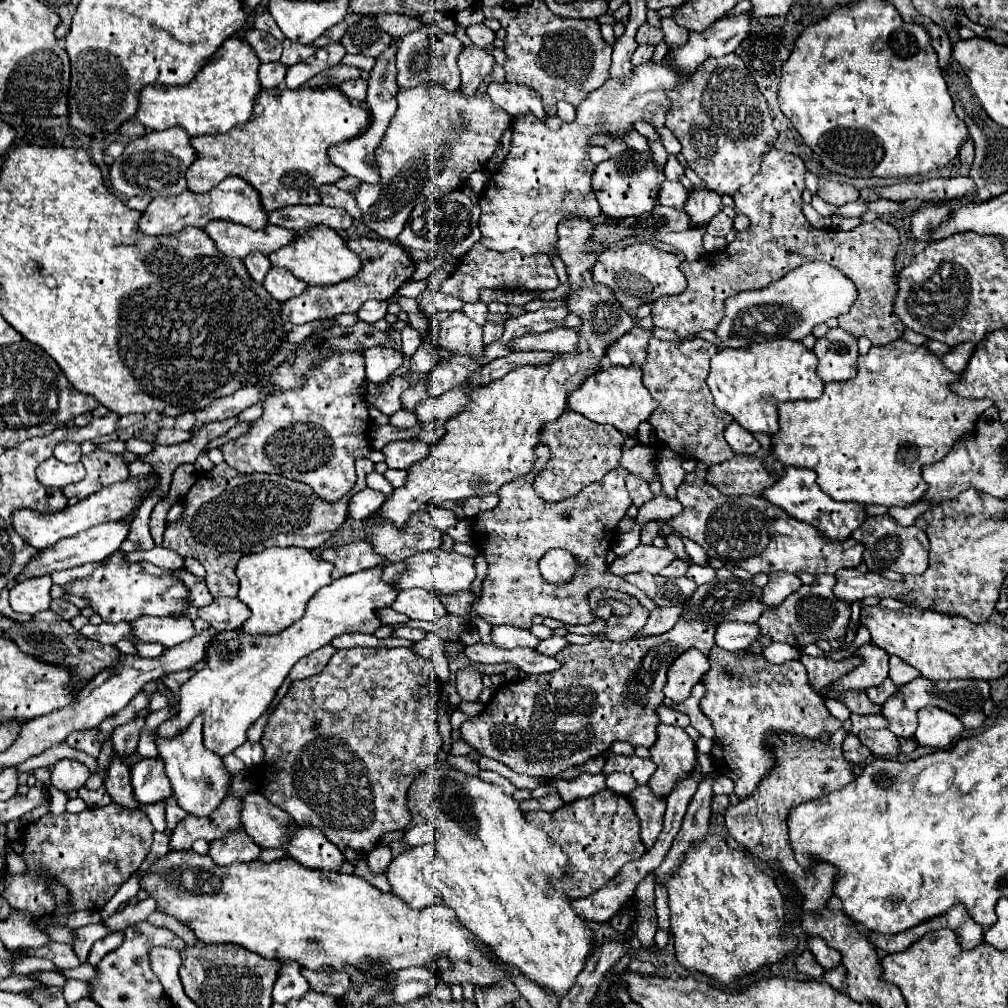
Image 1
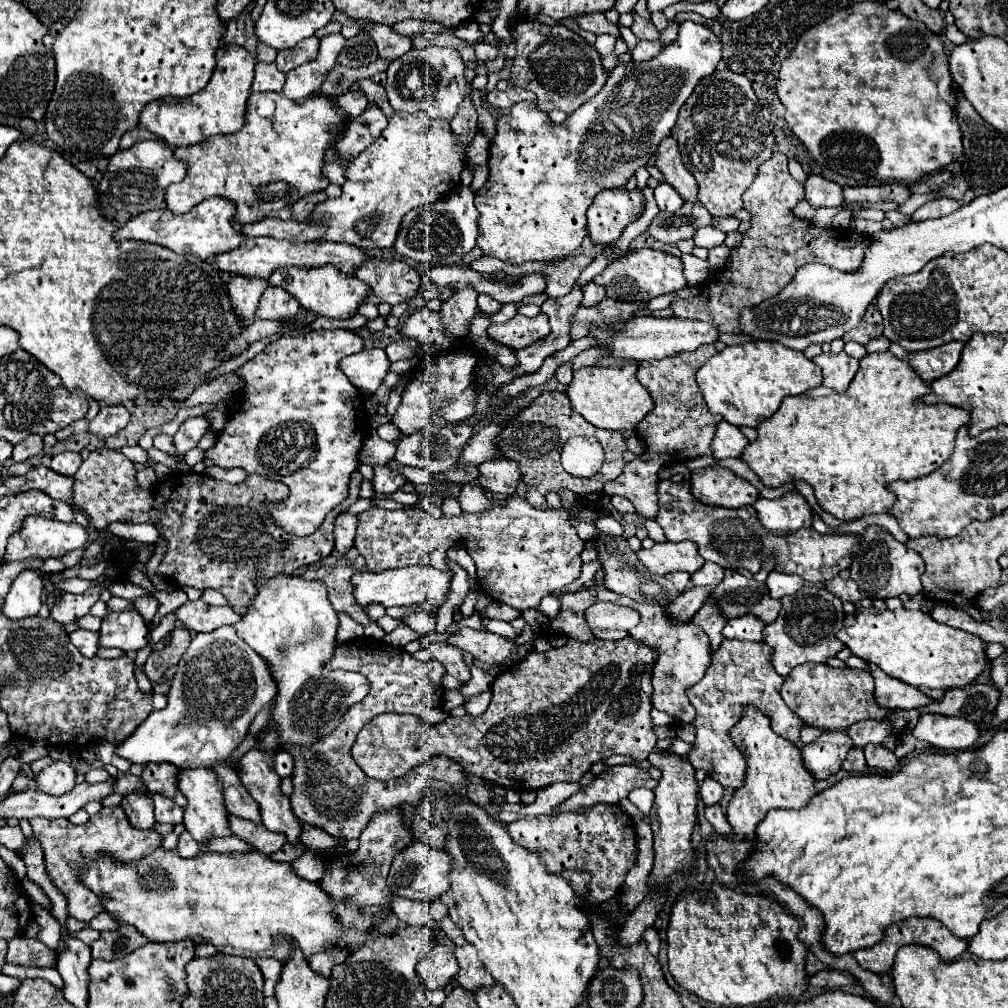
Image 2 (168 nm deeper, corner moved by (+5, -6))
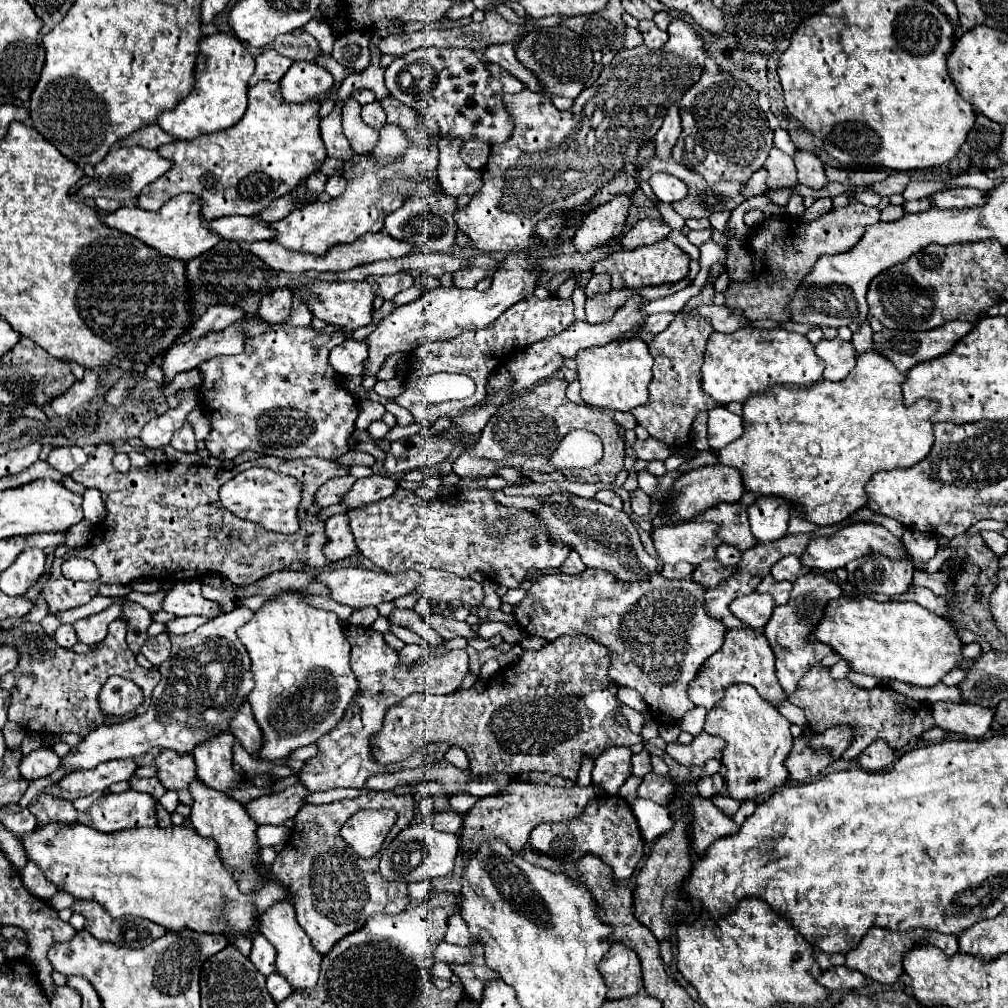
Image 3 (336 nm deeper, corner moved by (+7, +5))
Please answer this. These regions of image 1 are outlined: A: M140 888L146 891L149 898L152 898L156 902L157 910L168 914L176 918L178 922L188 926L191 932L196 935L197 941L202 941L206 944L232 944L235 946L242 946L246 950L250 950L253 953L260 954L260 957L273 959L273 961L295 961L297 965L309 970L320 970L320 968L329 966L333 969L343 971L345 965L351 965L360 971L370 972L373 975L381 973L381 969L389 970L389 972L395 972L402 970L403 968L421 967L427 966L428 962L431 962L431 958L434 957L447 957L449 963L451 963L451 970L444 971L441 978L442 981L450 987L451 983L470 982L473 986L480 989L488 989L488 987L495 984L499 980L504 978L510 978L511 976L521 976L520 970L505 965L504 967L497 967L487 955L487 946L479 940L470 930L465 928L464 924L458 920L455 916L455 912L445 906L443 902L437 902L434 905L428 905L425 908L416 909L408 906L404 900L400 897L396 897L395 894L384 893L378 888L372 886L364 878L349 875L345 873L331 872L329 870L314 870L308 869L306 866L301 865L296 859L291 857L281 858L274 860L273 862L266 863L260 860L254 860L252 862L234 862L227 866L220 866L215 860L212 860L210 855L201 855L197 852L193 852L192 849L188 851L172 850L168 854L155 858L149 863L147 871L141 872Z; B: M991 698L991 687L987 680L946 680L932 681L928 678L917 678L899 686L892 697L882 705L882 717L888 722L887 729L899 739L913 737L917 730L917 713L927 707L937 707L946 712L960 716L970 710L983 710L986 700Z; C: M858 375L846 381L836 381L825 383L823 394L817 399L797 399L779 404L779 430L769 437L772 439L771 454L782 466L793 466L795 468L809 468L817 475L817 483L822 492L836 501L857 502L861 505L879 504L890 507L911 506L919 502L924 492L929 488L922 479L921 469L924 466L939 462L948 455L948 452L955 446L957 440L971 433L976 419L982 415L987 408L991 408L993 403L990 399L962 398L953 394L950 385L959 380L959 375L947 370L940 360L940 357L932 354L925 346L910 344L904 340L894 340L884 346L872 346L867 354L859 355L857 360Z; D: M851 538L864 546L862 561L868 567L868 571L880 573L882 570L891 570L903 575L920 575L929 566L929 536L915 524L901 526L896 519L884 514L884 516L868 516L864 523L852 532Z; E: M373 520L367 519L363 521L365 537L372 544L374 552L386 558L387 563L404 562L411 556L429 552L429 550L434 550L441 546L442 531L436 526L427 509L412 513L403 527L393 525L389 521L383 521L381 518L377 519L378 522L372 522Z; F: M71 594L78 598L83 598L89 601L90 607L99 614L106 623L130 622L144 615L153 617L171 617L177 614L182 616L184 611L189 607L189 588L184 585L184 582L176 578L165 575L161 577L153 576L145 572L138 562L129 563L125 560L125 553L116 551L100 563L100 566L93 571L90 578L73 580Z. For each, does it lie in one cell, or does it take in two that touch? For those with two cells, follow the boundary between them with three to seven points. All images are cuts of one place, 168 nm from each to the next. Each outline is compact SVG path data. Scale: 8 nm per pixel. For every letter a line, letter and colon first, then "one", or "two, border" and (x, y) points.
A: one
B: one
C: one
D: one
E: one
F: one

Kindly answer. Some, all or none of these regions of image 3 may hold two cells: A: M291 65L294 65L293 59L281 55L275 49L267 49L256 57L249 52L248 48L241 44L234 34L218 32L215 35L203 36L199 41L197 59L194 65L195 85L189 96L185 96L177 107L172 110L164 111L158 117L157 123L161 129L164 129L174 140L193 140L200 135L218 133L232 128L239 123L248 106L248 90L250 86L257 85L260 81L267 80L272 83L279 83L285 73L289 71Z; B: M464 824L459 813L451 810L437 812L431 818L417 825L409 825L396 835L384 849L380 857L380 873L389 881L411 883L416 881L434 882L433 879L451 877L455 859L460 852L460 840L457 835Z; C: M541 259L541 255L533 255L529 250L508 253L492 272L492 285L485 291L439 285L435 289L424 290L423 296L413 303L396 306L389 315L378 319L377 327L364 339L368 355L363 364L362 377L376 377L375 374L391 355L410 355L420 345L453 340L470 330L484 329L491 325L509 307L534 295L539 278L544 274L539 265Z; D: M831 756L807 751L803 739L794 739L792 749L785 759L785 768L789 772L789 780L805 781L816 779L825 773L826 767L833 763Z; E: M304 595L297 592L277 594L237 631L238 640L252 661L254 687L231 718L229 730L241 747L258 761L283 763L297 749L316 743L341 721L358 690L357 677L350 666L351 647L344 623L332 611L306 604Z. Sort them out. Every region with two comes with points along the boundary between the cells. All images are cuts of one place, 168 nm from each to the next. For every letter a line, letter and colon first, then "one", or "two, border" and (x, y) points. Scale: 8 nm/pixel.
A: two, border (255, 57), (255, 68), (248, 81), (250, 85)
B: two, border (431, 818), (431, 823), (438, 830), (454, 832), (456, 834)
C: one
D: one
E: two, border (247, 699), (253, 720), (261, 736), (260, 744), (254, 751), (254, 755)

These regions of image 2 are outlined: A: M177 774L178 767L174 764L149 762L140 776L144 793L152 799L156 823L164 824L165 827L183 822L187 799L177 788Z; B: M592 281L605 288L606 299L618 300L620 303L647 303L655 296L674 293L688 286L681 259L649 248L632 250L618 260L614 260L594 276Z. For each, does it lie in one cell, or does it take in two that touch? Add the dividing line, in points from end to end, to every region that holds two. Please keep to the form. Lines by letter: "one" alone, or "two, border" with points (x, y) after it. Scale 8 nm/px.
A: two, border (150, 795), (164, 795), (183, 807)
B: one

